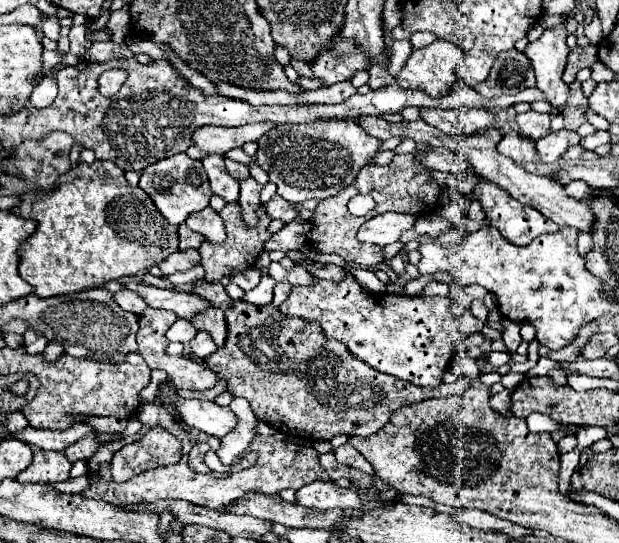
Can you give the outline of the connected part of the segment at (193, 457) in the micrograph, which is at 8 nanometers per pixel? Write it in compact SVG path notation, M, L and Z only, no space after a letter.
M199 442L199 444L195 444L193 448L191 448L191 452L189 452L189 466L195 470L195 472L199 473L211 473L211 470L207 468L207 464L203 462L203 456L205 456L205 452L209 450L209 444L205 444L205 442Z

